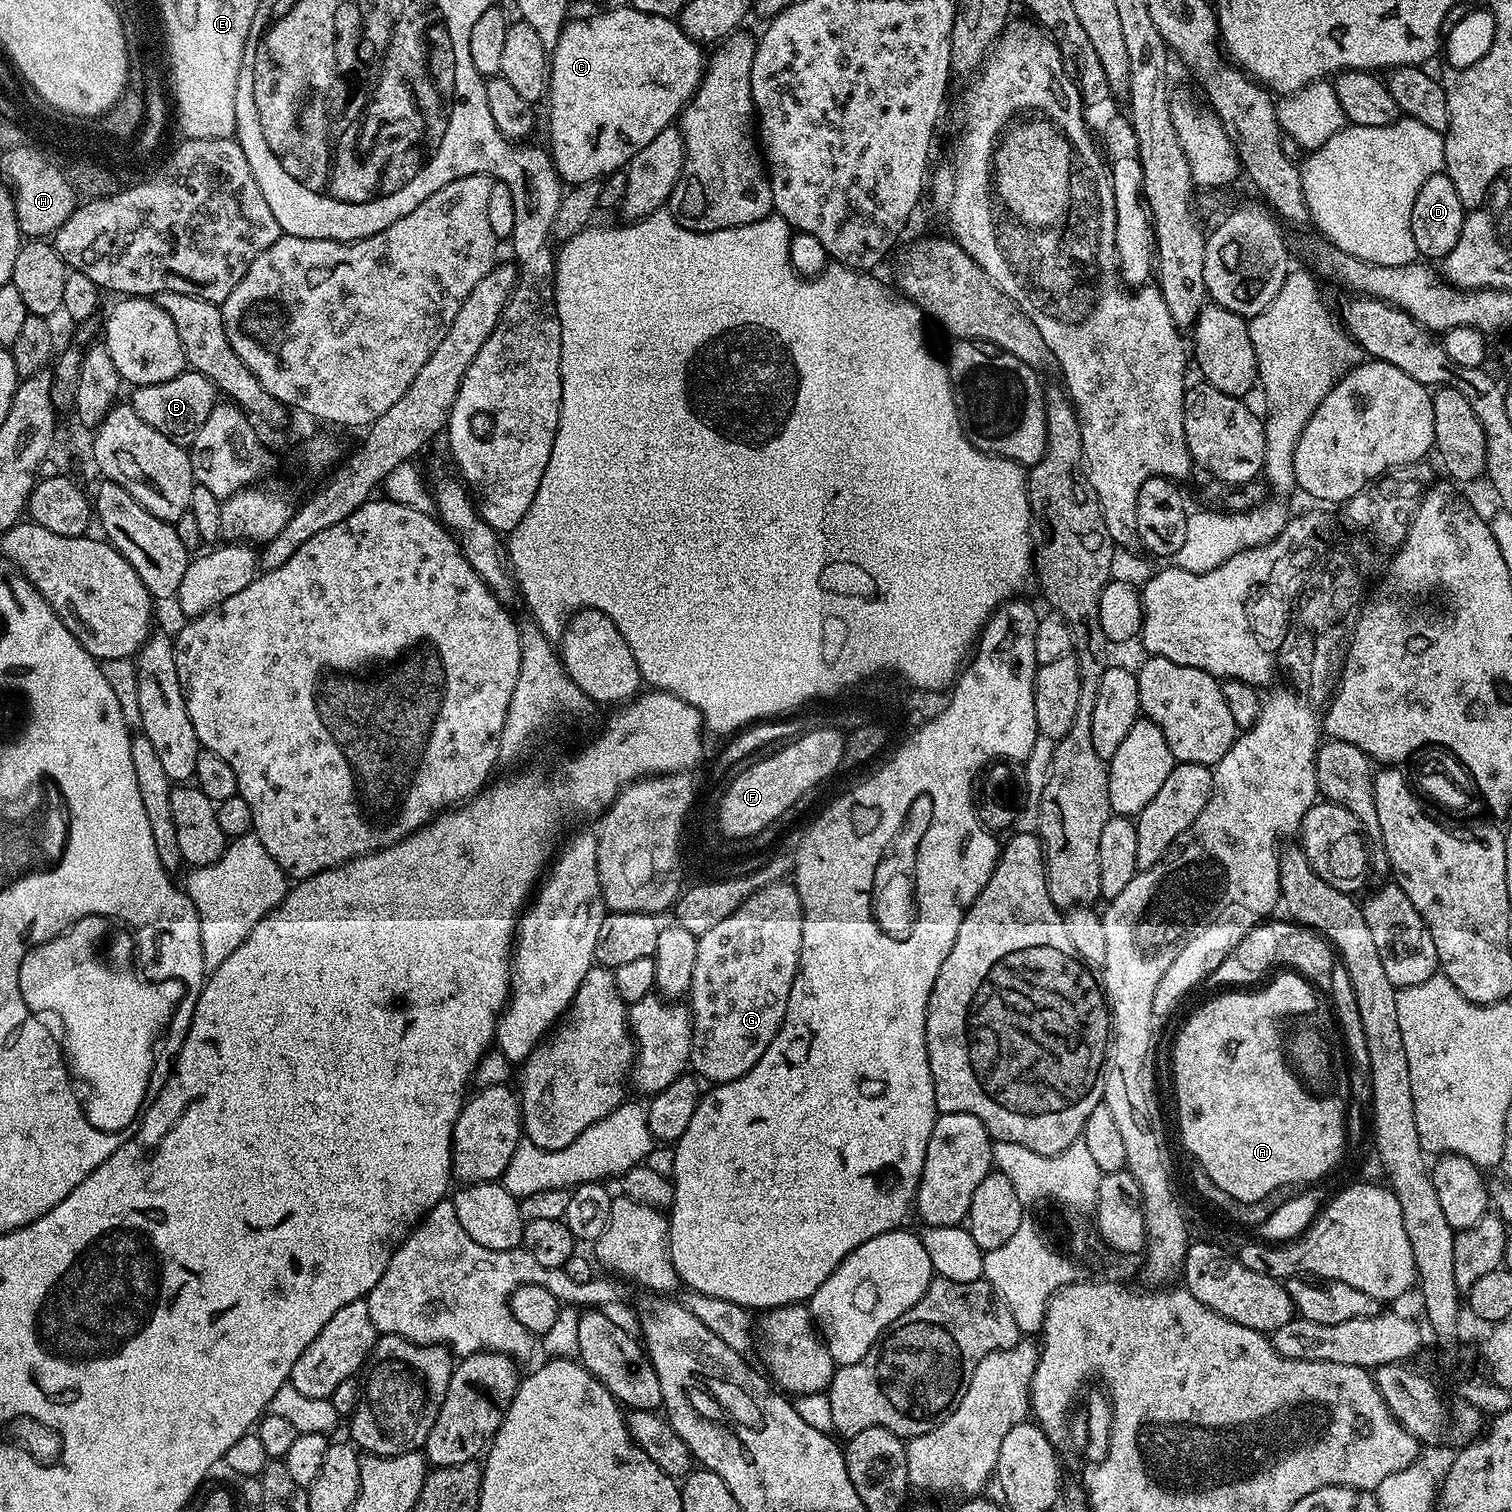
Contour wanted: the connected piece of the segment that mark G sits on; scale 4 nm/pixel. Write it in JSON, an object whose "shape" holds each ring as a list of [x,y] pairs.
{"shape":[[[773,882],[751,892],[718,926],[698,937],[698,959],[694,962],[694,978],[690,993],[692,1013],[692,1059],[690,1068],[697,1077],[713,1085],[742,1078],[766,1054],[774,1034],[784,1021],[786,1002],[790,1002],[790,986],[794,986],[802,950],[802,906],[795,883]]]}

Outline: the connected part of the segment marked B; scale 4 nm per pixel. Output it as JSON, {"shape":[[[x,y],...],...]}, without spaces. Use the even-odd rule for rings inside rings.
{"shape":[[[185,370],[166,382],[138,384],[131,389],[130,403],[134,414],[142,422],[154,426],[158,434],[166,434],[175,444],[191,445],[193,438],[202,430],[202,422],[210,418],[210,410],[218,403],[218,390],[202,374]]]}

